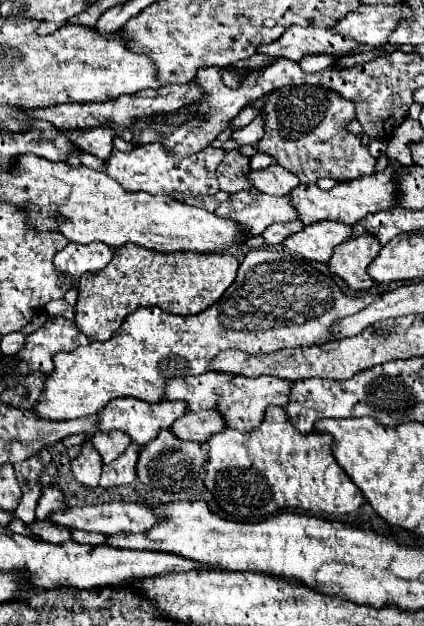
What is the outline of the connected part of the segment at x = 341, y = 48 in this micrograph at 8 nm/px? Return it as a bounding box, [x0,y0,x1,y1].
[259,27,359,61]

